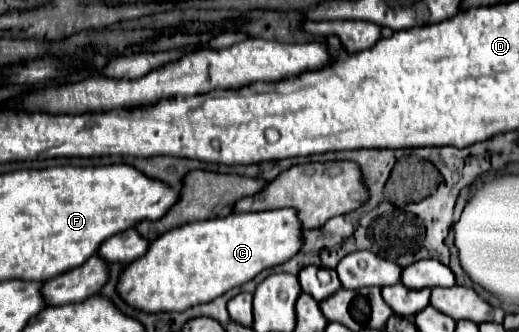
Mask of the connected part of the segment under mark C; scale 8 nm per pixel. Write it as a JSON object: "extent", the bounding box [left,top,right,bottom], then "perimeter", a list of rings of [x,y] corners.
{"extent":[118,208,302,312],"perimeter":[[[278,208],[266,212],[232,212],[226,218],[206,220],[198,224],[186,224],[184,228],[174,228],[154,240],[148,252],[130,262],[120,276],[118,292],[120,296],[134,308],[144,312],[184,312],[196,304],[212,302],[214,298],[226,294],[232,288],[238,288],[258,276],[266,268],[274,268],[278,264],[288,262],[302,248],[302,222],[294,208]]]}

